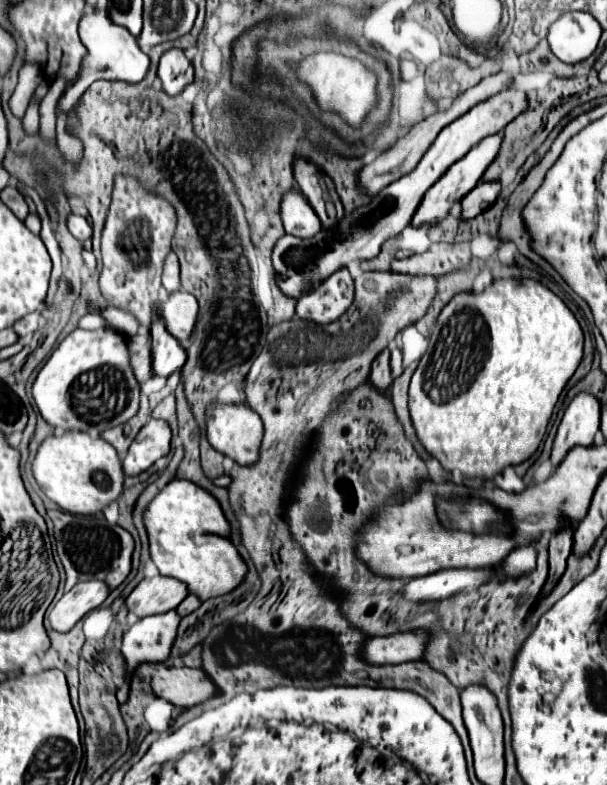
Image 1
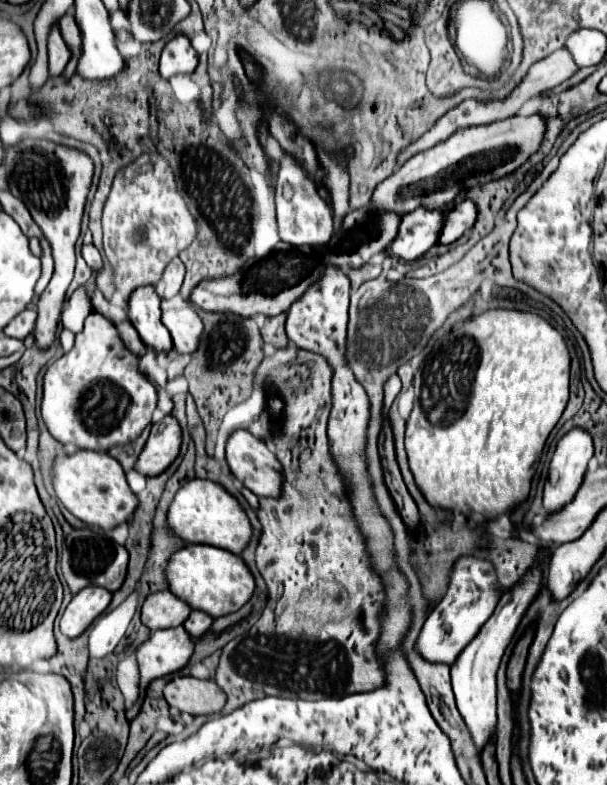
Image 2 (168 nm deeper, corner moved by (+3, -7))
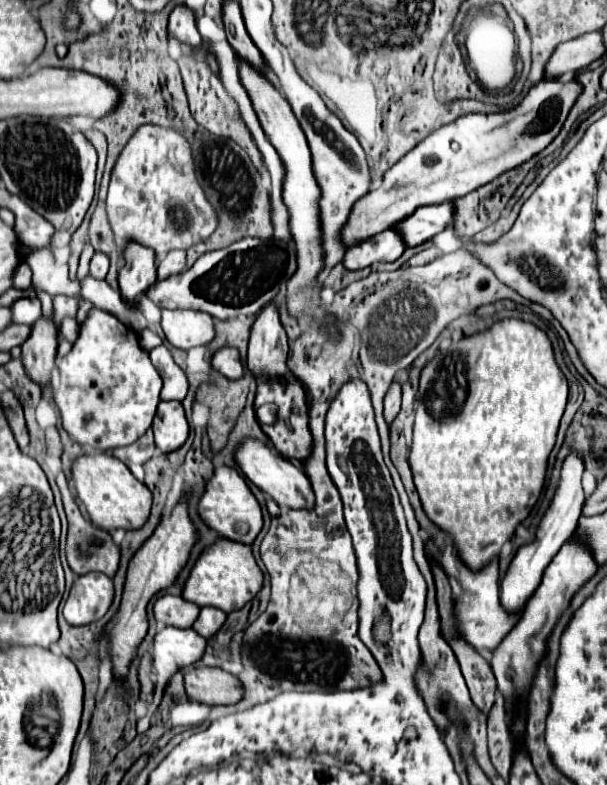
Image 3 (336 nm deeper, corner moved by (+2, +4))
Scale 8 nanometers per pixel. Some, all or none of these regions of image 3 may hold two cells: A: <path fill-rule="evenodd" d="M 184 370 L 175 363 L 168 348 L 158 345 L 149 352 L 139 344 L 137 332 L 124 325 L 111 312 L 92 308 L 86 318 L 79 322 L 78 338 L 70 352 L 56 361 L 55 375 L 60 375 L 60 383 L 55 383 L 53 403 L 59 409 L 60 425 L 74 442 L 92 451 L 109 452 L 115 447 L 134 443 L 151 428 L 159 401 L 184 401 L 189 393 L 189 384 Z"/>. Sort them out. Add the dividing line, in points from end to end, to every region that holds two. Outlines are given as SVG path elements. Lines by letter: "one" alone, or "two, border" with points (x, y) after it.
A: two, border (149, 352), (148, 356), (151, 364), (159, 374), (162, 382), (159, 394), (161, 399)

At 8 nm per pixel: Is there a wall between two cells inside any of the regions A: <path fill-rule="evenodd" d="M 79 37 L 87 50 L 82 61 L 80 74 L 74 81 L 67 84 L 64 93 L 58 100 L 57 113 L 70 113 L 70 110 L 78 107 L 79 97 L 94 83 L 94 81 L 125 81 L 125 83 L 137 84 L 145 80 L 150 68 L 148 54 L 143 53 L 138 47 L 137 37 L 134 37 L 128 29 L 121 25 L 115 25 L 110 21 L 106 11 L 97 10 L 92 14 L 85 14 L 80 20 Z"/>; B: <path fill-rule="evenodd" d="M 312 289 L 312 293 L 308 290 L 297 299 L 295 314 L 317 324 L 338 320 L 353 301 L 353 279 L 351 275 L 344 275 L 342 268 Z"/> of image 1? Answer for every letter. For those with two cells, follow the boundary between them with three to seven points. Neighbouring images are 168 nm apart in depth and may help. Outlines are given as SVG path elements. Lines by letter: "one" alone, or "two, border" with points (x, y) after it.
A: one
B: one

